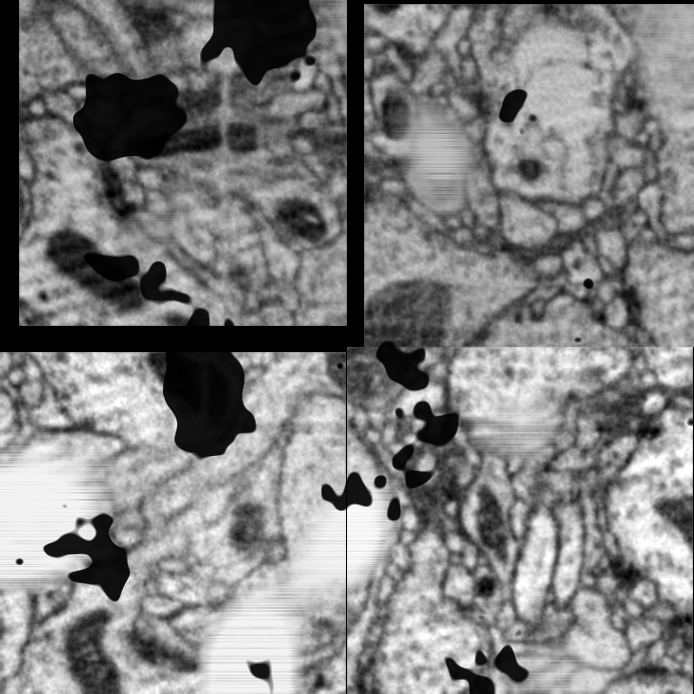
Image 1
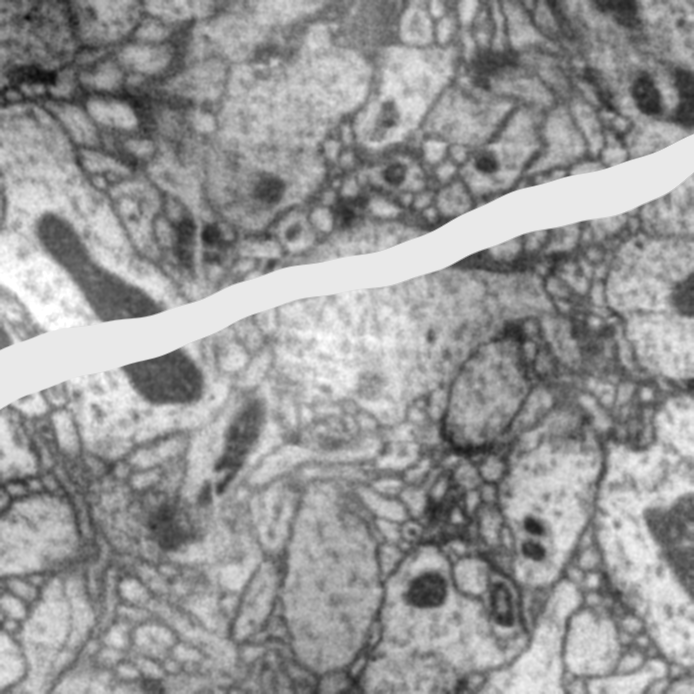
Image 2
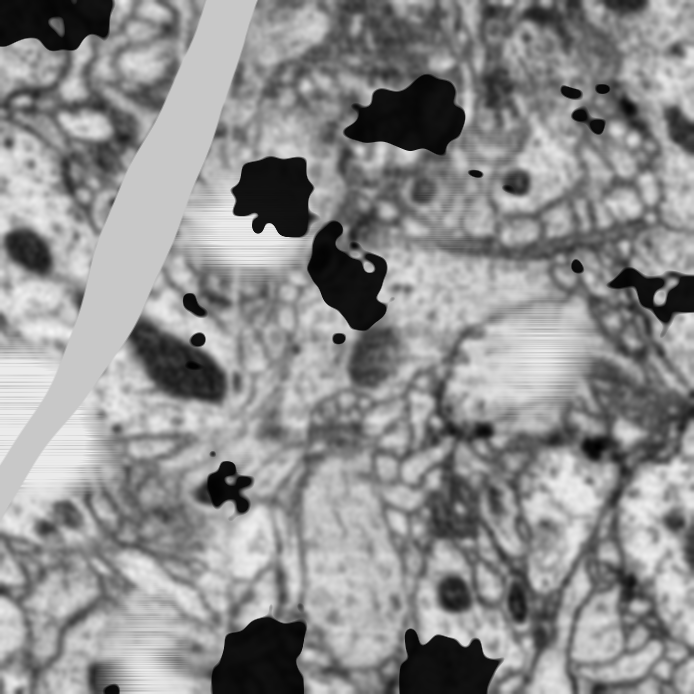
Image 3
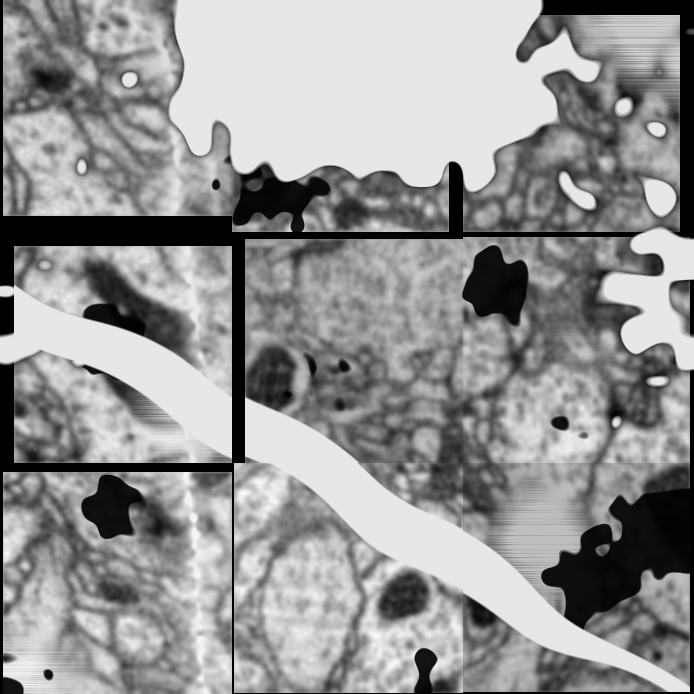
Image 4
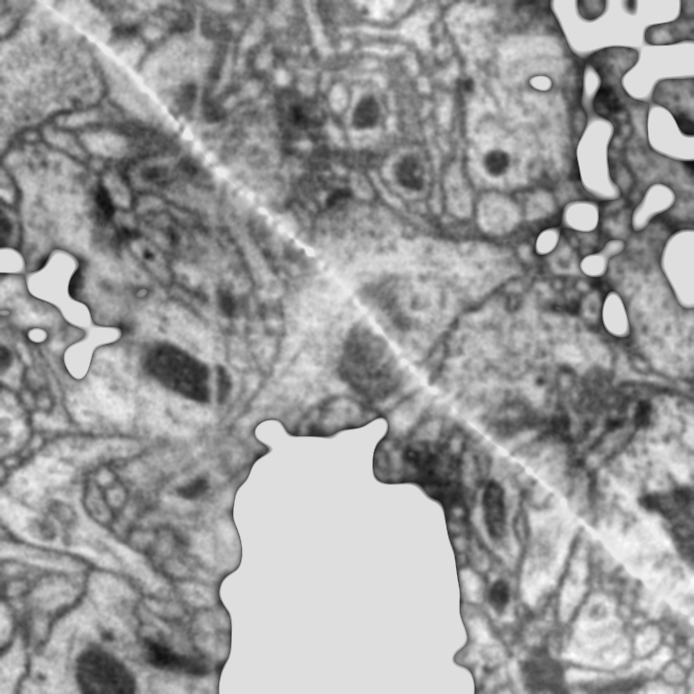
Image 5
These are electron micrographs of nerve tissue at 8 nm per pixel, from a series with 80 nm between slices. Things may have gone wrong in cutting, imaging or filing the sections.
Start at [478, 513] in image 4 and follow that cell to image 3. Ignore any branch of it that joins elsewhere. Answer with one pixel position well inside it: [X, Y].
[491, 585]

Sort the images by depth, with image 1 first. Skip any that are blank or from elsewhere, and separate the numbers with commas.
1, 5, 3, 2, 4

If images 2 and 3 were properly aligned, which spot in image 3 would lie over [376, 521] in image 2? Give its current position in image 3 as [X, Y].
[381, 509]

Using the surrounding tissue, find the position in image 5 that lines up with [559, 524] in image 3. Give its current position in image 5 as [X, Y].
[551, 520]

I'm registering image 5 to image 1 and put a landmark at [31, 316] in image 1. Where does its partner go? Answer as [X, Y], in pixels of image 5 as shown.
[19, 345]

